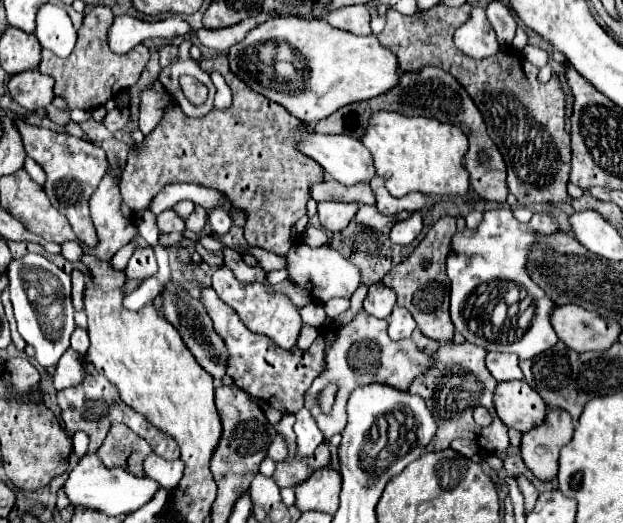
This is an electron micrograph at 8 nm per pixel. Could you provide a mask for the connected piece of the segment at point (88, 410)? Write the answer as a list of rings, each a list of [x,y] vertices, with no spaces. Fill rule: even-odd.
[[[84,359],[84,367],[86,367],[84,381],[76,387],[58,391],[58,405],[62,409],[62,421],[70,433],[76,433],[82,429],[90,435],[88,451],[98,451],[98,447],[106,439],[112,423],[118,421],[118,423],[126,423],[136,435],[146,439],[148,445],[154,449],[154,453],[158,453],[160,457],[164,457],[168,461],[180,457],[178,443],[174,443],[174,439],[170,439],[170,435],[162,435],[156,427],[150,427],[150,423],[146,423],[144,415],[138,415],[132,407],[126,407],[126,403],[122,403],[122,399],[118,395],[118,389],[104,375],[98,375],[98,371],[94,371],[94,367],[90,365],[88,359]]]

